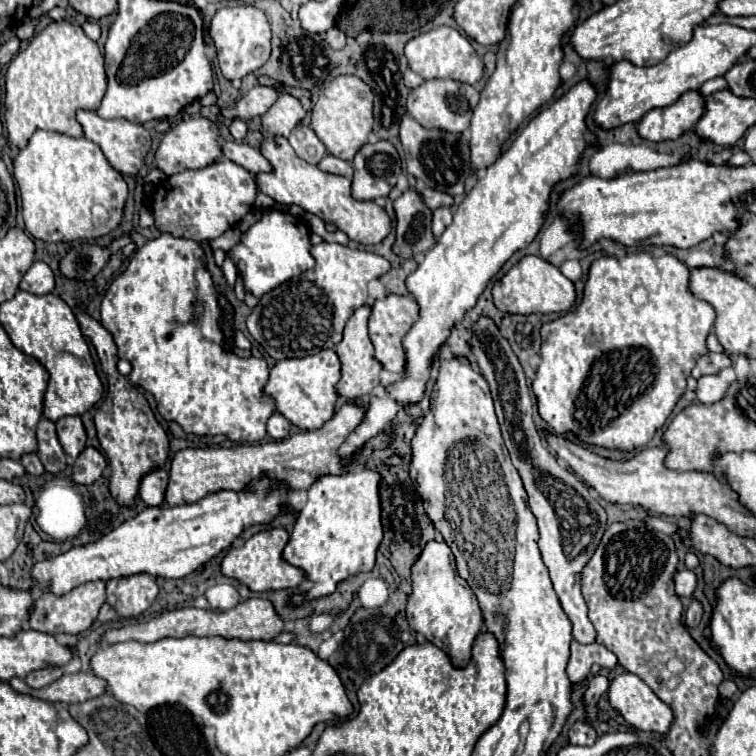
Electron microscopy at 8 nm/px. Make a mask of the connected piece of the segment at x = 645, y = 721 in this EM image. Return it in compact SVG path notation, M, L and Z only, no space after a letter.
M632 673L616 675L610 685L610 705L640 731L654 731L666 735L674 713L656 697L656 693Z

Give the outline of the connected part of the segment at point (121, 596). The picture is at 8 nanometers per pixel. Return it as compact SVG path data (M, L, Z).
M138 573L106 583L108 603L120 617L138 617L144 613L158 595L158 585L152 575Z

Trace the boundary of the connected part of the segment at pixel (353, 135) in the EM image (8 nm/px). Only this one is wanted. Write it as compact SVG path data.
M342 75L336 77L330 87L326 87L318 103L312 109L312 129L318 135L318 139L326 145L326 151L334 157L340 157L344 161L352 161L356 151L368 141L368 133L372 131L372 91L360 77L354 75Z

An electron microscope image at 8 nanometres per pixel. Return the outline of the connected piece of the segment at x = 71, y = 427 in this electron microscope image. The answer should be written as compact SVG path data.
M80 417L58 419L56 421L56 433L58 433L58 441L60 441L64 453L74 457L74 459L86 447L86 433L84 433L84 425L82 425Z

